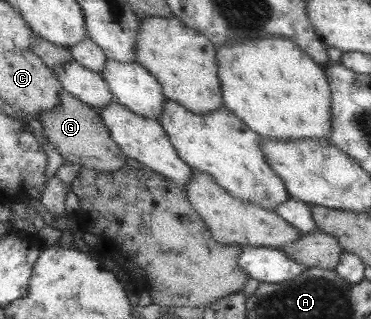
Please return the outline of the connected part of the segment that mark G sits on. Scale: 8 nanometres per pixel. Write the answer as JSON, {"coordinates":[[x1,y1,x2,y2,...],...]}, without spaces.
{"coordinates":[[66,89,61,90,61,101,53,109,41,112,38,120,43,126,43,134,55,150,69,162,96,169,98,171,117,171,126,166,128,157,112,134,100,111,76,98]]}

